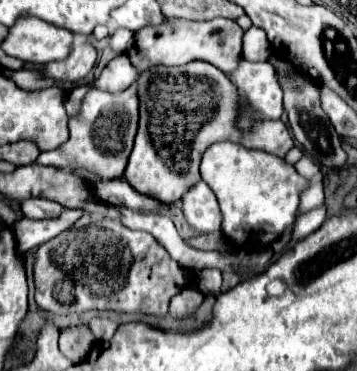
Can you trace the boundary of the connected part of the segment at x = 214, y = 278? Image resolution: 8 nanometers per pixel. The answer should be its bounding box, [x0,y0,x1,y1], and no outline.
[196,269,222,295]

